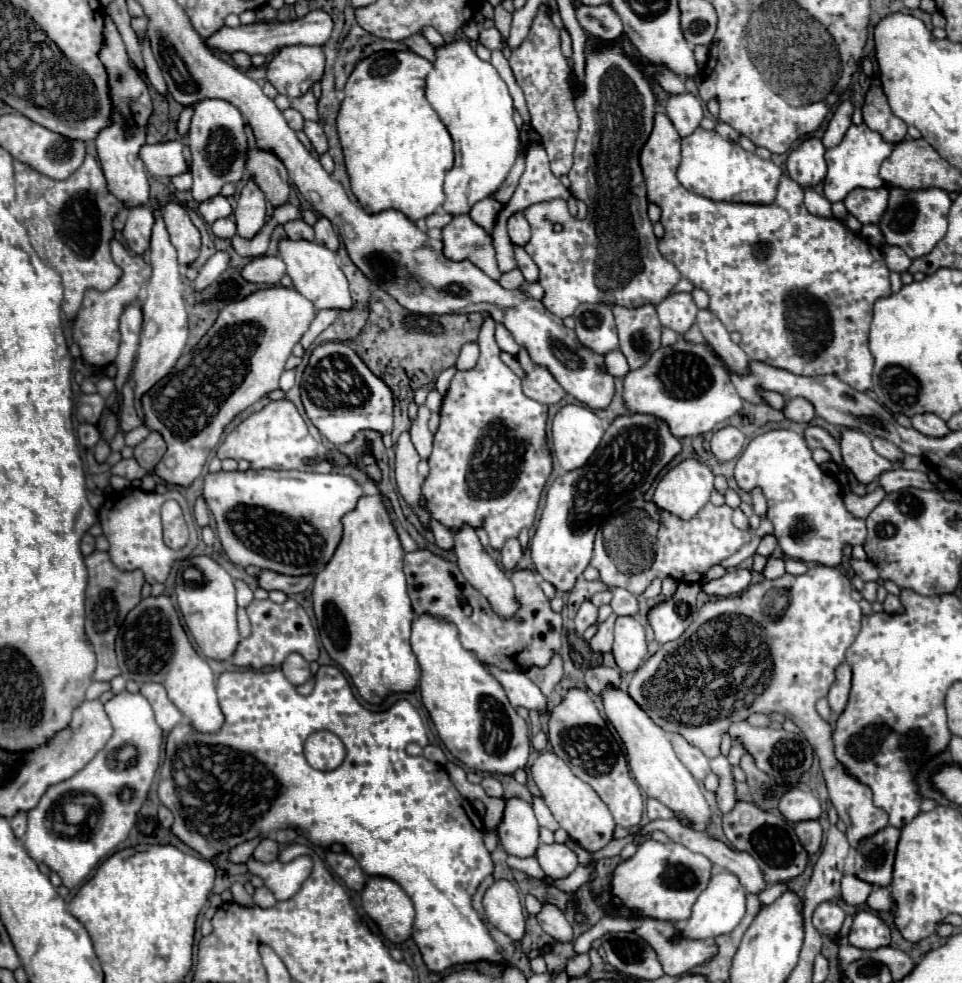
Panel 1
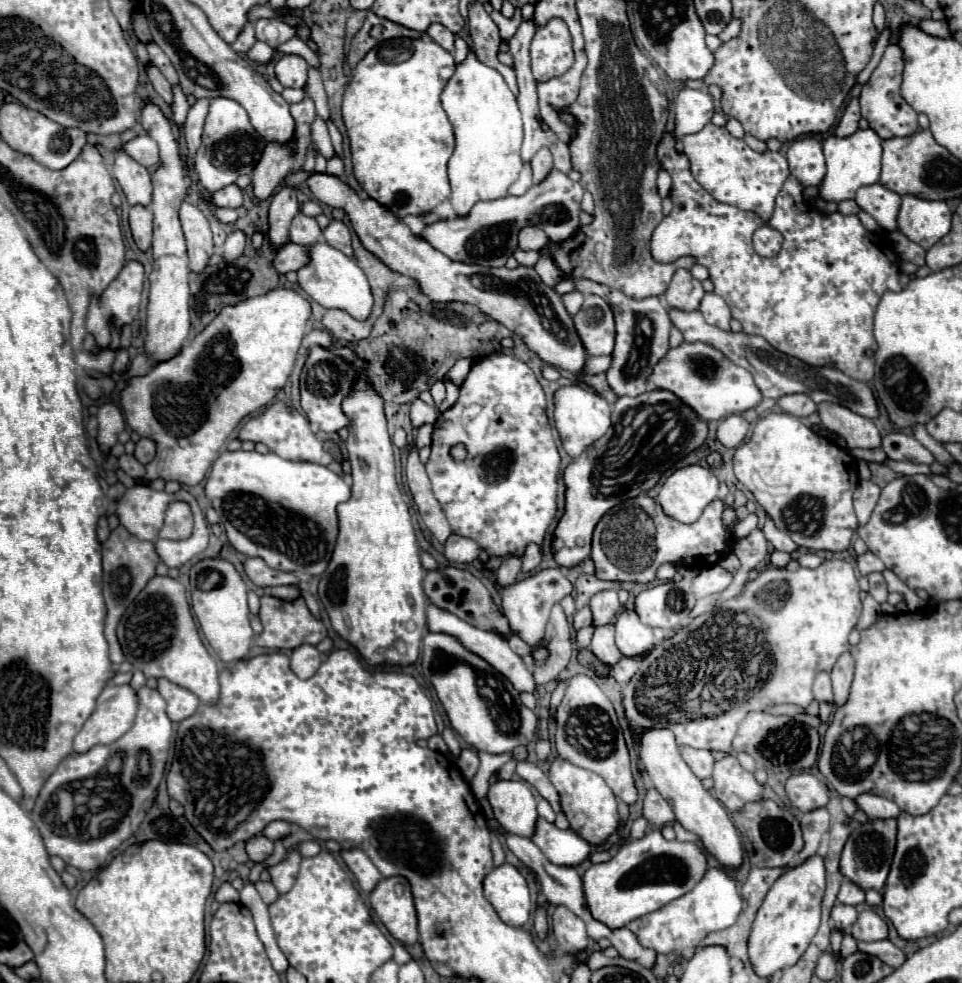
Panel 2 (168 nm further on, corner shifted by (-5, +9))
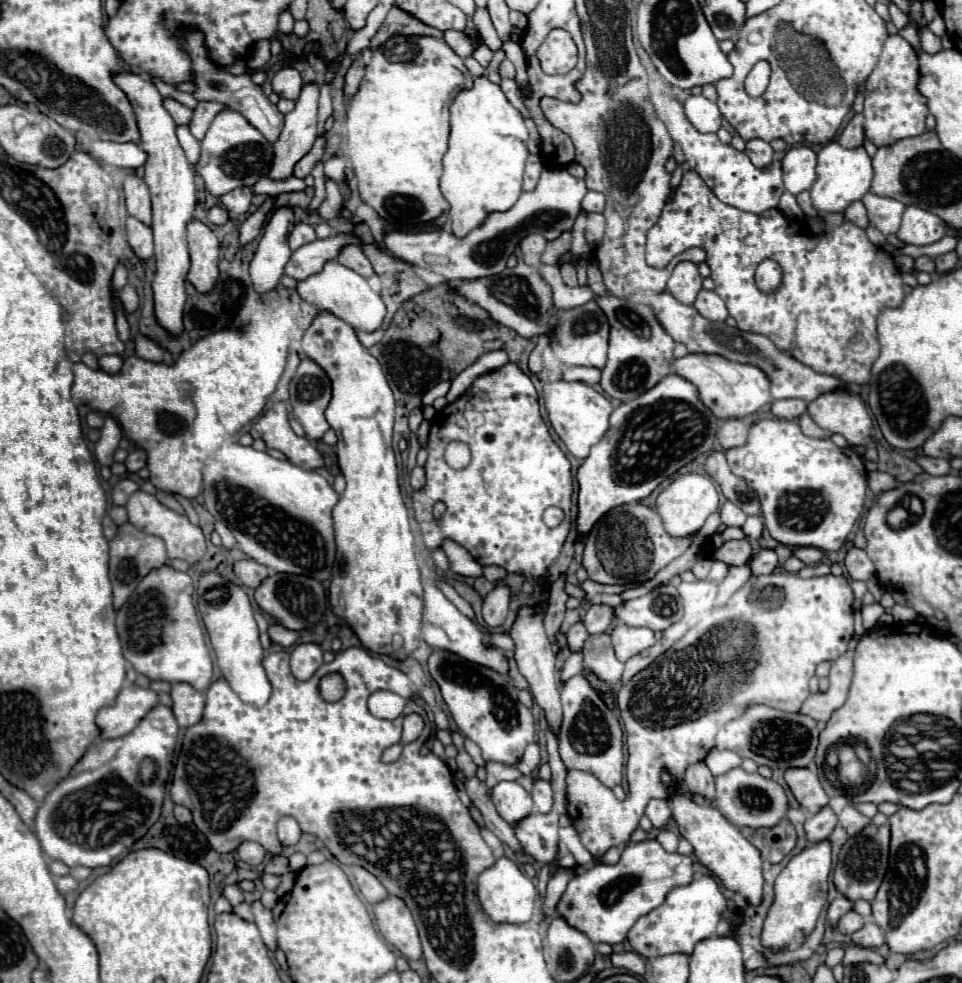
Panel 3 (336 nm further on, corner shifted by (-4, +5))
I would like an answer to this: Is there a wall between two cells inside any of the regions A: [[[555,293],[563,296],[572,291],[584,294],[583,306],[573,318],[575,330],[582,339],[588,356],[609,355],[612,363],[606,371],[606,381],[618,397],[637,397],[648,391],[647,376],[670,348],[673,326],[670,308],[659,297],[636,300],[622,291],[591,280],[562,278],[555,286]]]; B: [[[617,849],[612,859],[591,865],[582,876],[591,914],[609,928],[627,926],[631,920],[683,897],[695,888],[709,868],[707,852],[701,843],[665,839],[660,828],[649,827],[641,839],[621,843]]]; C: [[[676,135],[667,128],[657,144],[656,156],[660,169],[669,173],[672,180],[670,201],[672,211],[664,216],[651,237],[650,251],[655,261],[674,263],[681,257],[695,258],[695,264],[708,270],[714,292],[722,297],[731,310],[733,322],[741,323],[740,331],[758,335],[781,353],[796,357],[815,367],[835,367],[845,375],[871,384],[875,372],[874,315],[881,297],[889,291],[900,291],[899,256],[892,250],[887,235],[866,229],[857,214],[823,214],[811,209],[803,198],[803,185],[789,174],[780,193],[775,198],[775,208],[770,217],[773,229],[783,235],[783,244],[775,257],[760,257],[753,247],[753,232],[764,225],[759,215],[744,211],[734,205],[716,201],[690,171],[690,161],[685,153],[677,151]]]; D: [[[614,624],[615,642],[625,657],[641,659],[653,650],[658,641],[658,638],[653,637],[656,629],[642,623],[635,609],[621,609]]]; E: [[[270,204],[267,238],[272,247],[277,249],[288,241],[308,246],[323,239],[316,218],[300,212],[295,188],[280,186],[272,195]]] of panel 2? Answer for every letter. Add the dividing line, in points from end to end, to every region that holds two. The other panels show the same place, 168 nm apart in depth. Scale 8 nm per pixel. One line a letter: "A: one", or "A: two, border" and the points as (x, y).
A: two, border (584, 294), (598, 294), (612, 310), (615, 324), (612, 355)
B: one
C: one
D: one
E: two, border (300, 212), (290, 221), (287, 231), (287, 238), (289, 240)

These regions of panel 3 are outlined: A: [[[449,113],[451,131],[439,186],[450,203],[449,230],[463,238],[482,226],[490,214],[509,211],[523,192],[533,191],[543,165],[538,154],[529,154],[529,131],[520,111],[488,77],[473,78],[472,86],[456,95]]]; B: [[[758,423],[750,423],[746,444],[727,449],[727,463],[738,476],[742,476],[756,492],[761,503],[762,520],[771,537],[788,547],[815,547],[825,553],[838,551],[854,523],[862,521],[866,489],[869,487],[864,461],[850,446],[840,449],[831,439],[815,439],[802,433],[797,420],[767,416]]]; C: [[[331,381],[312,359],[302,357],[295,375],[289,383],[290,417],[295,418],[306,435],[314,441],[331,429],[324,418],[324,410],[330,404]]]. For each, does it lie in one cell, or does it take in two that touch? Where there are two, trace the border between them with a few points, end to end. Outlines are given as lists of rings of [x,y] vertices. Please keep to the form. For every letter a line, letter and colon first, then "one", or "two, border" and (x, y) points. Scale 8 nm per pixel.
A: two, border (529, 154), (525, 160), (524, 173), (522, 175), (521, 189), (523, 191)
B: one
C: one

